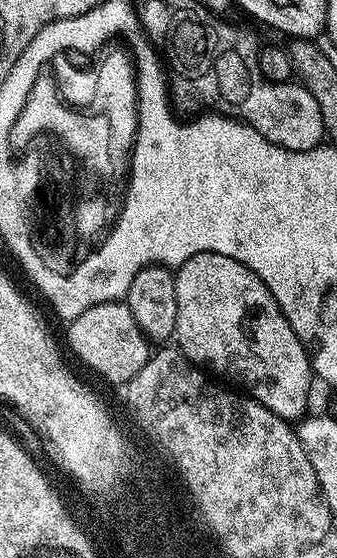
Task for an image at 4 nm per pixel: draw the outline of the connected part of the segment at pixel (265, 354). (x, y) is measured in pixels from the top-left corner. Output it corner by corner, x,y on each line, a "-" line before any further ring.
218,252
195,254
176,269
175,302
177,303
175,344
192,364
214,377
222,376
217,378
244,390
252,399
267,406
267,410
271,410
279,418
297,422
306,415
309,387
315,384
309,353
299,342
295,330
291,330
291,322
287,322
271,290
267,290
264,282
250,268
243,266
243,262
235,258
227,258
227,254

